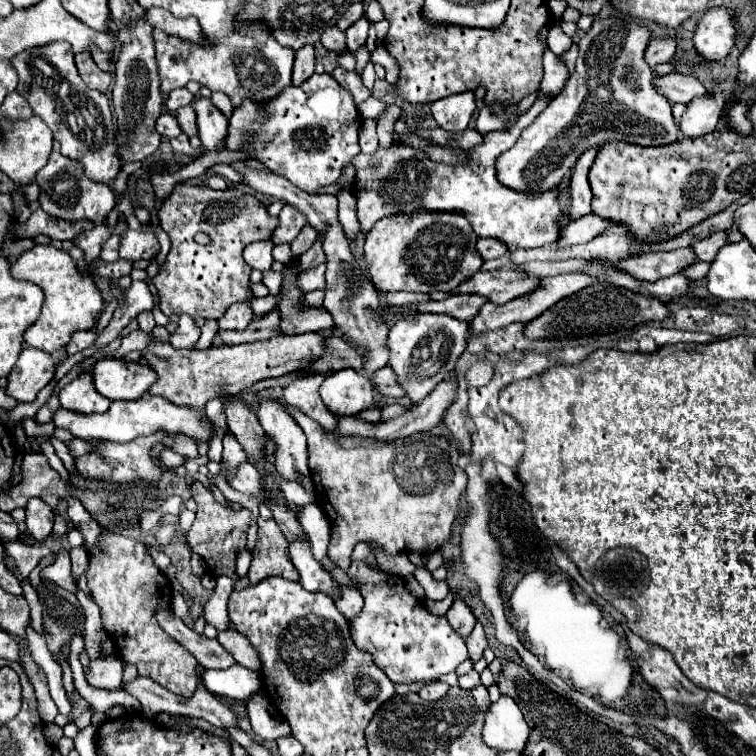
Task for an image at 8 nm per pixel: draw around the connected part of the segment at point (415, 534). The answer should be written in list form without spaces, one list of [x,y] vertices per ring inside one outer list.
[[[287,404],[285,408],[307,436],[317,504],[331,524],[329,558],[339,568],[349,568],[351,552],[359,542],[377,544],[393,556],[409,550],[431,554],[449,540],[467,476],[457,466],[459,452],[447,438],[437,438],[429,432],[393,442],[335,436],[297,408]]]

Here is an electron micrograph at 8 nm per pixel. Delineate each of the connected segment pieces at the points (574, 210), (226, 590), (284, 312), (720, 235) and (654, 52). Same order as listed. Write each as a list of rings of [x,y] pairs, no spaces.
[[[589,148],[581,158],[577,160],[571,182],[569,182],[569,194],[571,194],[571,208],[569,208],[569,218],[579,218],[585,214],[591,214],[591,186],[589,186],[589,170],[593,164],[593,158],[597,156],[597,148]]]
[[[219,576],[217,578],[217,586],[211,594],[211,598],[207,600],[207,604],[203,606],[203,618],[207,624],[215,626],[217,630],[227,630],[229,628],[229,616],[227,616],[227,600],[229,594],[233,592],[233,584],[235,580],[227,578],[227,576]]]
[[[287,266],[283,270],[287,274],[283,282],[283,298],[277,304],[281,312],[281,330],[283,334],[305,334],[305,332],[319,332],[333,326],[333,318],[323,308],[301,308],[299,302],[303,294],[295,288],[295,276]]]
[[[717,232],[717,234],[711,234],[709,238],[705,240],[699,240],[693,244],[695,248],[695,254],[699,260],[705,260],[705,262],[713,262],[713,258],[717,256],[717,250],[721,250],[721,246],[727,244],[727,236],[729,232]]]
[[[655,38],[653,42],[649,42],[645,50],[645,62],[651,68],[655,68],[657,64],[673,60],[675,52],[677,52],[677,38]]]

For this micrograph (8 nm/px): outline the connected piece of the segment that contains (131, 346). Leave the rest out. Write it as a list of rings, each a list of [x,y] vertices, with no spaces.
[[[133,330],[131,334],[127,334],[127,336],[121,340],[121,346],[119,346],[115,358],[123,358],[123,356],[125,356],[127,352],[131,352],[131,350],[139,350],[139,352],[141,352],[147,344],[149,344],[149,334],[141,332],[141,330]]]

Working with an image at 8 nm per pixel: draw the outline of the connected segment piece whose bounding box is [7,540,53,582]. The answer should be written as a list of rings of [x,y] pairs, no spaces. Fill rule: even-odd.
[[[17,540],[13,544],[7,544],[7,554],[15,560],[21,580],[29,582],[29,574],[39,564],[39,560],[45,556],[51,556],[53,552],[49,548],[41,548],[41,546],[25,546],[23,542]]]

